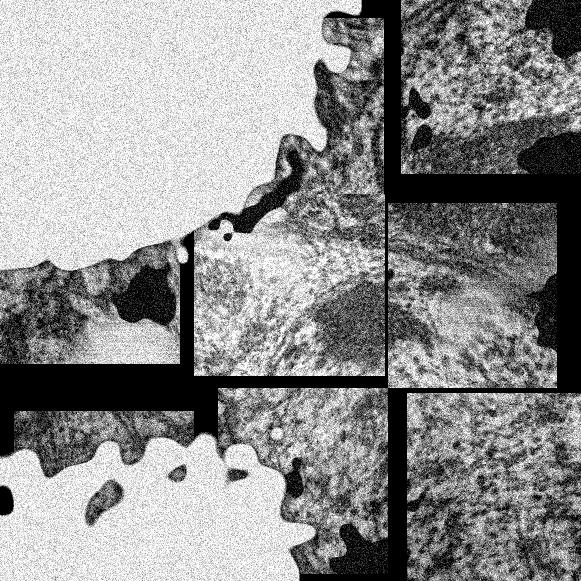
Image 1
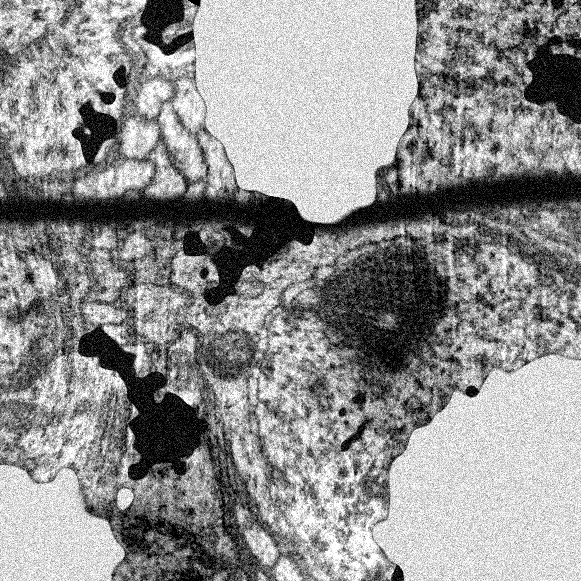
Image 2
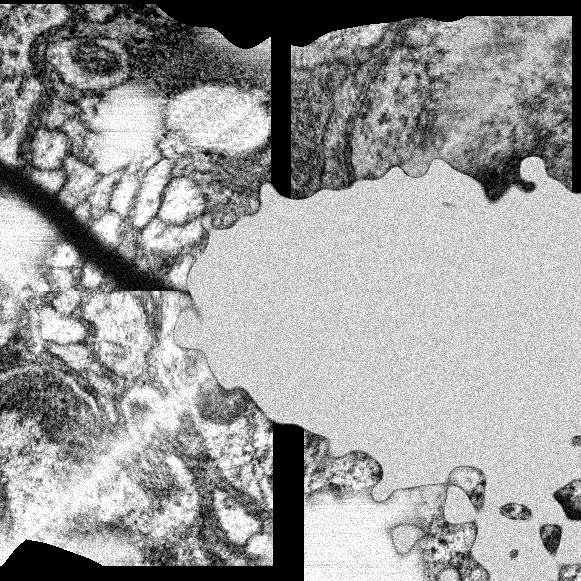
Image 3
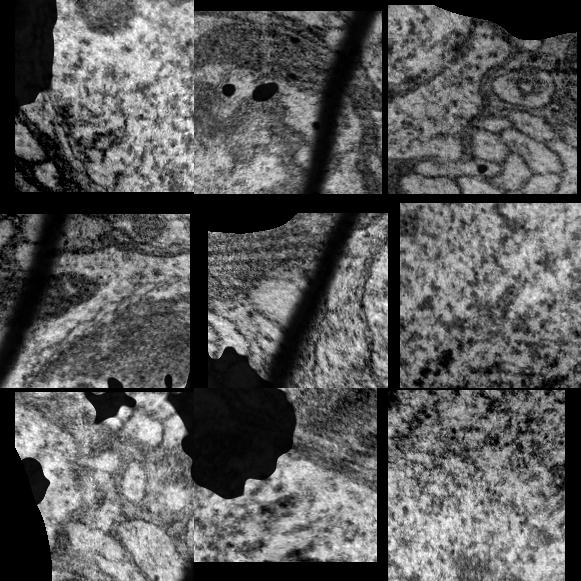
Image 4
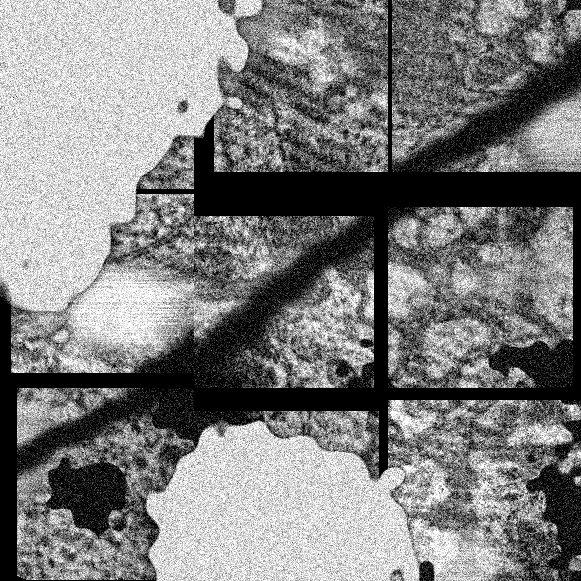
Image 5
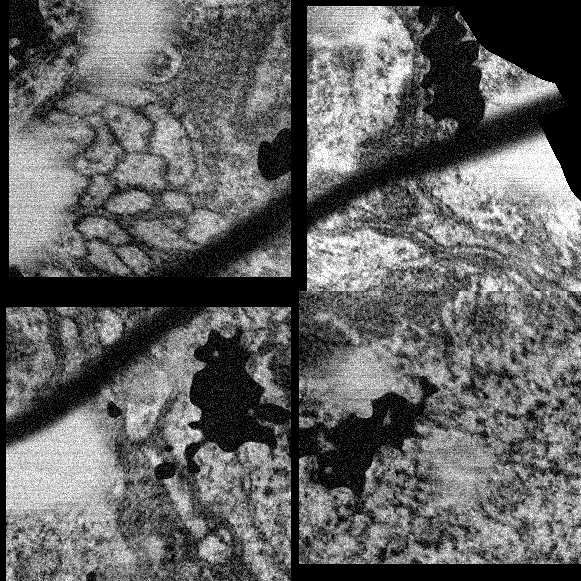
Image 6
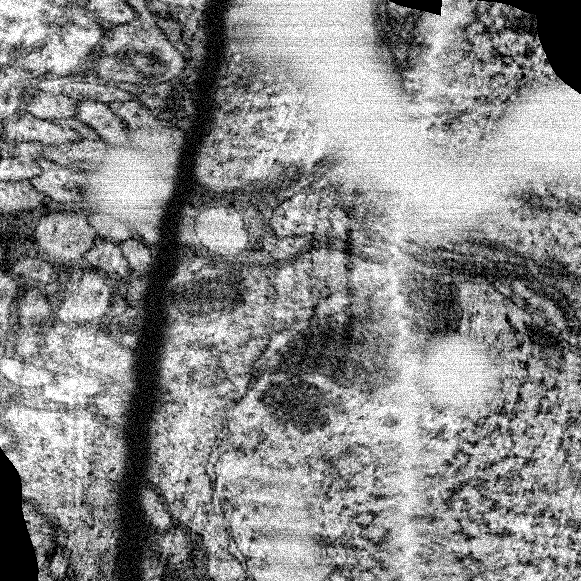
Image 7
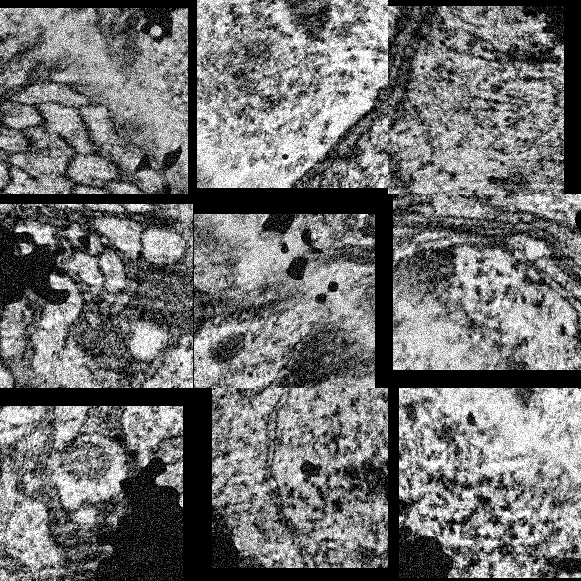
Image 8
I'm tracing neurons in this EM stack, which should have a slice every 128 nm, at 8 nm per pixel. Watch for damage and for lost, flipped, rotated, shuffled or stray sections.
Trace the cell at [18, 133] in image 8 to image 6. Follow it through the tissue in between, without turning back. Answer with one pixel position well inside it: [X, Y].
[51, 127]

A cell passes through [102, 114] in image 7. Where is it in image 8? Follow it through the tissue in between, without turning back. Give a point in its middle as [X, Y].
[66, 121]

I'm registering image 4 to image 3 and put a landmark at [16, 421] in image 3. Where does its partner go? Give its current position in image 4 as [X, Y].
[240, 69]

